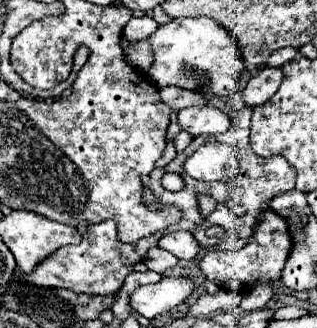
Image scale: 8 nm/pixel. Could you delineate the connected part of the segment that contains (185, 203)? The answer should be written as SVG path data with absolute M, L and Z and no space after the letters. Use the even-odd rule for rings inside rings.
M243 107L239 111L235 111L231 123L233 127L225 133L227 139L231 139L231 145L235 147L237 151L237 159L239 159L239 165L241 165L241 171L237 177L229 179L229 181L219 181L219 183L201 183L197 179L191 179L187 173L185 173L185 183L187 187L179 193L169 193L165 191L161 185L161 178L165 173L177 173L177 175L183 175L183 161L195 151L195 139L193 143L183 151L179 153L169 165L165 165L163 168L154 169L149 176L149 187L155 191L159 203L157 207L163 207L163 205L177 205L181 207L183 211L183 217L181 221L177 223L177 229L185 229L189 233L193 233L193 237L197 237L199 245L201 247L213 247L213 245L219 245L223 239L227 239L229 235L237 235L241 239L249 239L253 237L253 233L257 231L257 225L259 225L259 219L261 219L261 213L263 213L263 205L269 205L269 201L277 195L277 193L287 193L295 187L295 169L283 159L283 157L257 157L257 153L253 153L253 149L249 147L249 121L251 121L251 107ZM197 193L209 193L211 197L217 199L217 209L205 219L201 221L201 215L199 215L199 205L197 205L197 199L195 195ZM213 225L219 225L223 227L223 237L209 237L207 235L207 227L213 227Z

